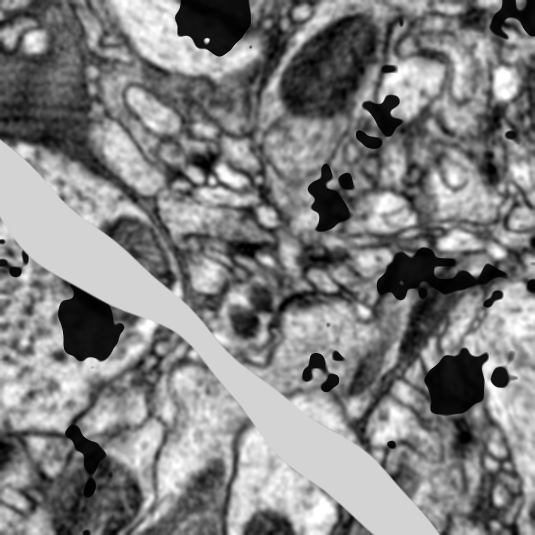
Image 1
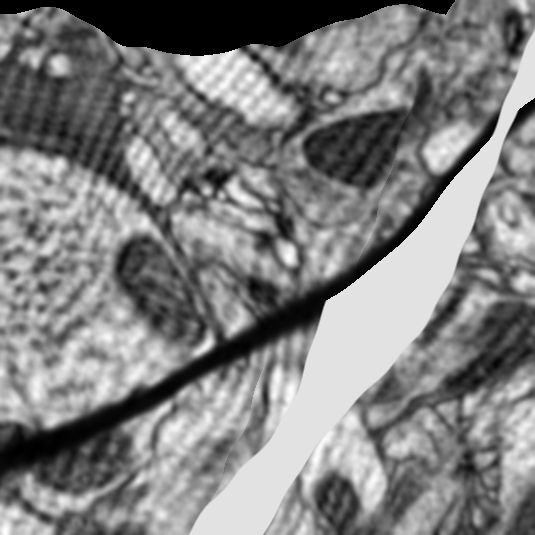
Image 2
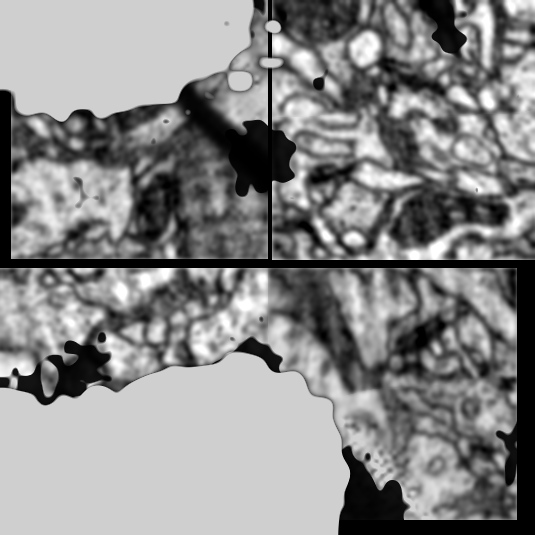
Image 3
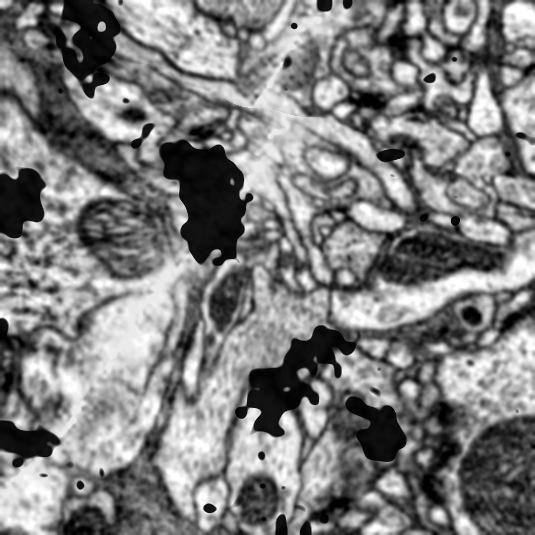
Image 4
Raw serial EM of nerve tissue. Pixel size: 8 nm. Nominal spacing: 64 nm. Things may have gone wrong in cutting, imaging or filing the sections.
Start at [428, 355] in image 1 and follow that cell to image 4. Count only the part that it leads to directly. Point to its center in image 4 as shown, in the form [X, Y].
[400, 358]

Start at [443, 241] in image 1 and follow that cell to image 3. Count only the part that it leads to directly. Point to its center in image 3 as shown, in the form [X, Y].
[473, 182]

